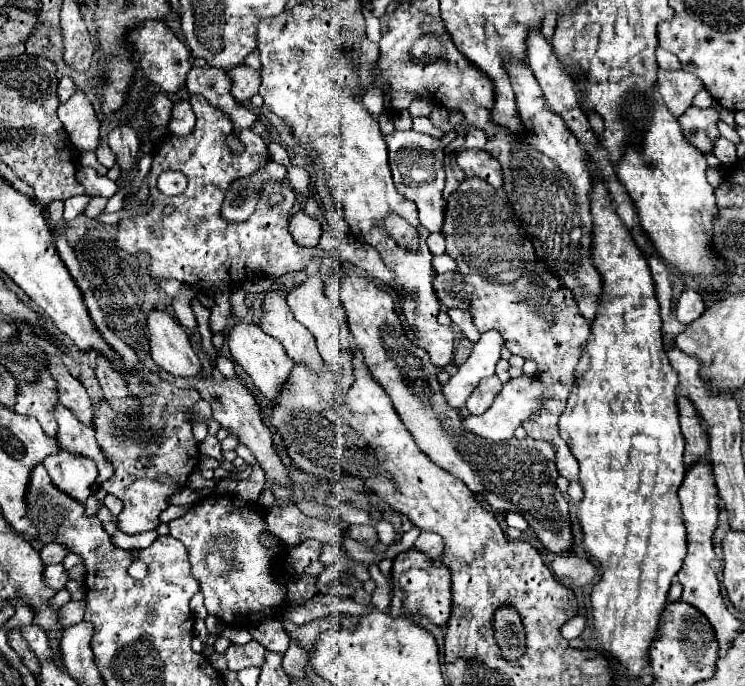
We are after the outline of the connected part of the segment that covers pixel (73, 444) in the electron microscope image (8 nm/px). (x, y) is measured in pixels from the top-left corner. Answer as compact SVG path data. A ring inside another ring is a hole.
M56 404L56 422L58 422L58 442L62 448L74 452L74 454L82 454L88 456L96 462L98 468L98 478L96 482L104 482L112 476L114 468L112 464L104 458L96 438L94 438L94 428L80 424L80 420L76 420L74 412L68 412L68 408L64 408L62 404Z

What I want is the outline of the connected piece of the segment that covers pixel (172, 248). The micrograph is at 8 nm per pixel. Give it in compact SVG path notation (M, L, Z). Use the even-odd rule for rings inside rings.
M192 96L190 104L196 114L192 132L188 136L172 136L170 132L166 132L156 142L158 150L152 150L148 200L134 202L132 196L124 196L124 208L146 204L148 212L120 220L116 244L130 254L136 254L140 250L148 252L152 256L150 272L154 278L176 278L182 284L196 286L198 292L214 290L216 282L226 282L230 288L236 288L242 282L260 276L260 272L278 278L292 270L304 270L308 262L318 254L316 248L304 248L296 244L288 232L290 212L296 202L296 192L292 188L290 194L286 194L284 184L272 182L262 190L262 198L250 220L238 226L230 226L220 220L220 206L230 182L262 168L270 160L270 154L262 138L250 128L238 132L238 140L244 144L244 150L240 154L234 154L226 144L226 138L234 134L230 118L218 108L210 106L204 96ZM164 170L182 172L188 178L188 188L172 198L160 194L156 188L156 178ZM272 194L282 194L284 200L270 206ZM166 204L174 204L176 212L168 216L162 214L162 208Z

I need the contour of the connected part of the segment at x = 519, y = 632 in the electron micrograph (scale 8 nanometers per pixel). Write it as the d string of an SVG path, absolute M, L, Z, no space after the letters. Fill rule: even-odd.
M502 604L494 614L494 636L504 660L514 662L524 656L526 636L520 614L510 604Z

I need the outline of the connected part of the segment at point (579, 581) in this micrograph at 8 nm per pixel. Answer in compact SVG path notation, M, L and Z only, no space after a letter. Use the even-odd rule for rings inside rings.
M556 554L550 564L554 576L560 580L560 584L572 588L572 586L586 586L596 576L596 568L590 564L590 560L570 554Z

